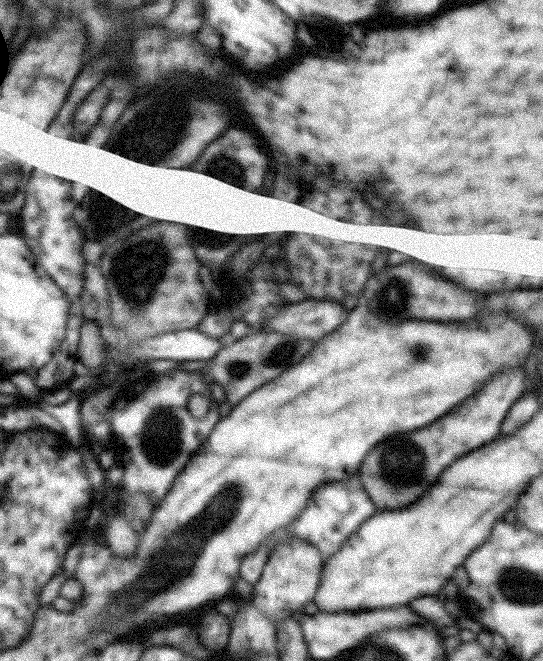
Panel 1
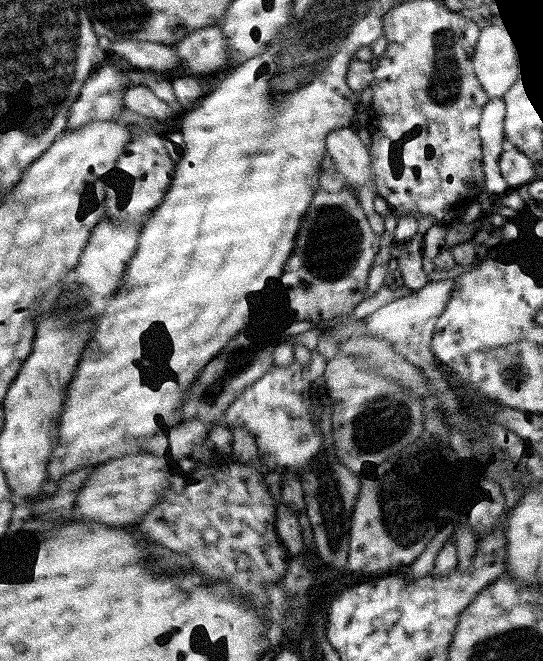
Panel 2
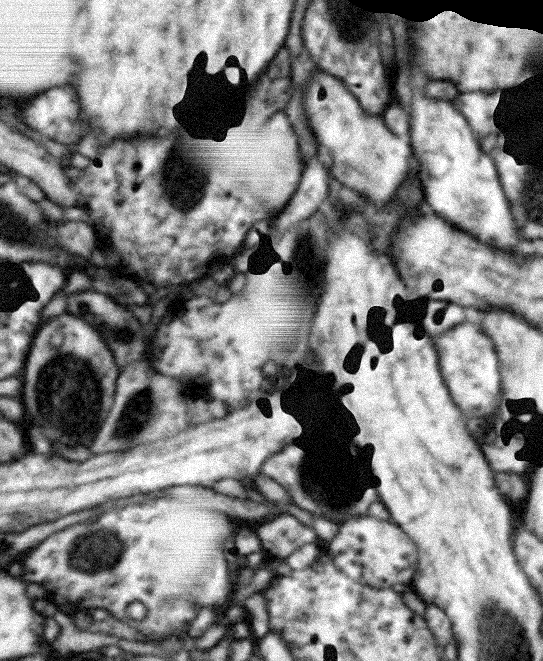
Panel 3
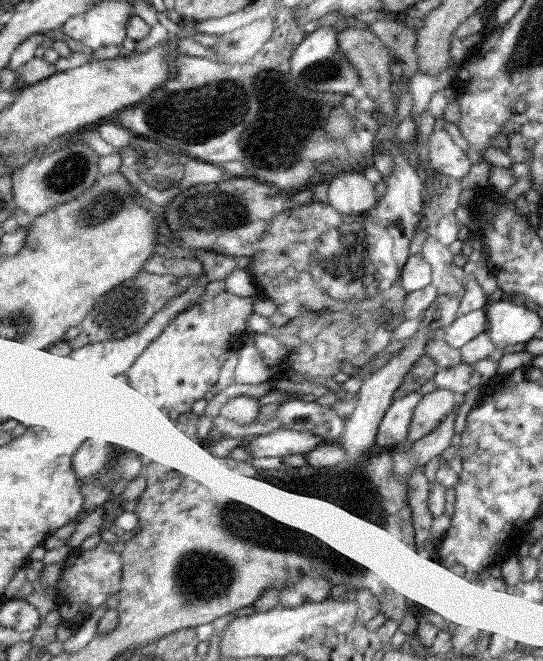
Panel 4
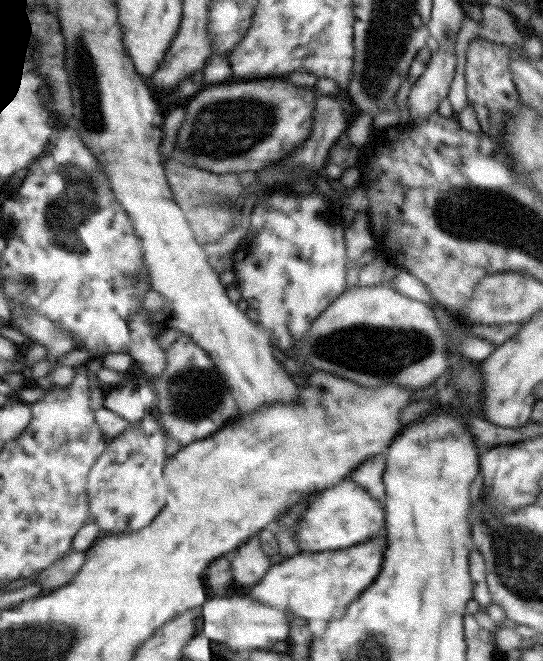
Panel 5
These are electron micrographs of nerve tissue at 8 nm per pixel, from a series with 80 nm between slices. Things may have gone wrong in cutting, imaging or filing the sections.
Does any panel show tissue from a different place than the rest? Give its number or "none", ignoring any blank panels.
4

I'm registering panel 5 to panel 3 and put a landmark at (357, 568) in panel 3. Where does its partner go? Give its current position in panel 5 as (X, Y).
(109, 475)

